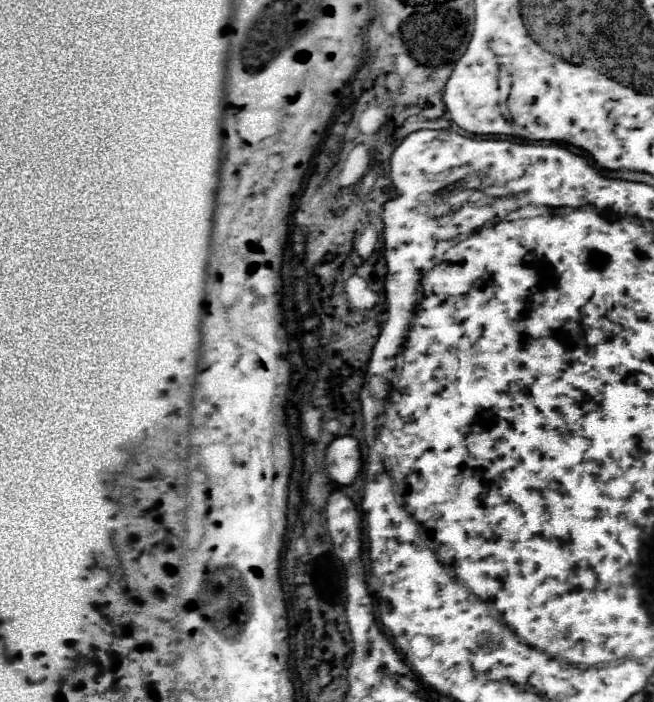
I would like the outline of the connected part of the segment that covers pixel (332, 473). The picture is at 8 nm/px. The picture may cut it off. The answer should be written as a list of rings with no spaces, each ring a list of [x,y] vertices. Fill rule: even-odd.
[[[338,436],[330,442],[325,456],[325,471],[333,482],[350,484],[362,466],[358,440],[352,436]]]

